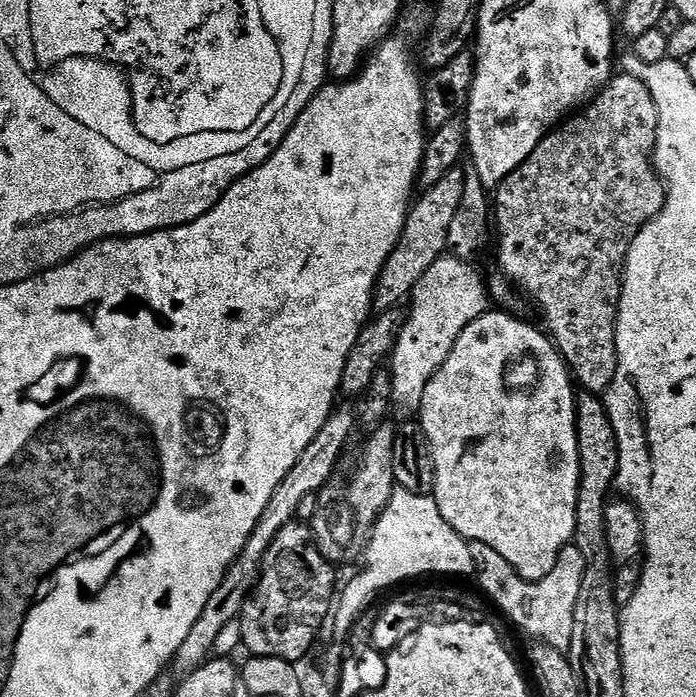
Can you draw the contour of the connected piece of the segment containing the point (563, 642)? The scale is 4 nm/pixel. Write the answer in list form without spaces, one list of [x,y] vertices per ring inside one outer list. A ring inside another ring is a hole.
[[[477,540],[471,541],[474,558],[475,583],[485,597],[488,596],[517,624],[527,628],[537,641],[548,644],[551,648],[568,650],[572,647],[574,634],[574,606],[578,606],[578,586],[582,586],[582,574],[586,574],[586,558],[582,550],[575,546],[564,548],[558,562],[550,574],[541,580],[523,580],[512,569],[510,562],[490,546]]]

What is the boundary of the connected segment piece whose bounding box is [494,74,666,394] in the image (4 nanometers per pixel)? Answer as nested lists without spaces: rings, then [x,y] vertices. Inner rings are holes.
[[[613,75],[612,79],[601,88],[598,95],[583,111],[565,119],[563,123],[545,134],[538,142],[536,149],[530,154],[530,158],[526,158],[526,162],[522,162],[522,166],[518,166],[518,170],[514,170],[508,175],[494,192],[494,228],[497,233],[500,231],[501,268],[499,269],[503,275],[508,277],[509,281],[518,285],[529,297],[532,295],[536,299],[537,306],[544,311],[549,328],[547,331],[550,333],[551,339],[560,349],[560,355],[564,357],[569,369],[574,373],[579,387],[588,394],[607,393],[609,386],[614,382],[614,374],[618,370],[616,315],[620,309],[620,287],[624,284],[624,263],[634,238],[640,233],[640,229],[652,221],[662,210],[666,195],[666,185],[660,179],[660,173],[656,171],[654,163],[656,135],[658,134],[658,108],[650,90],[637,76],[623,75]]]

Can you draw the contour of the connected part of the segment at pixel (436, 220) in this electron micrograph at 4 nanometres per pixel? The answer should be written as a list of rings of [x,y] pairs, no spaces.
[[[463,167],[452,168],[448,173],[443,174],[437,183],[425,187],[419,193],[415,203],[411,205],[408,211],[408,220],[404,224],[402,234],[398,238],[396,249],[390,254],[390,258],[386,258],[386,266],[382,266],[382,274],[376,284],[376,295],[372,298],[372,307],[377,313],[390,311],[391,308],[401,305],[404,299],[404,301],[407,301],[415,293],[416,287],[420,285],[420,280],[426,274],[426,270],[430,270],[430,266],[434,266],[434,262],[449,251],[447,239],[450,233],[450,226],[453,225],[454,216],[458,214],[462,207],[463,190],[466,187],[464,173],[465,169]]]

